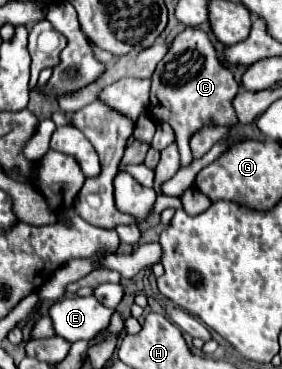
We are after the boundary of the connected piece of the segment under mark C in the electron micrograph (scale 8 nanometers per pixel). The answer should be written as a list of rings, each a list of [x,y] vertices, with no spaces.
[[[185,28],[179,32],[163,60],[157,64],[151,76],[151,96],[147,112],[155,122],[167,122],[173,126],[177,136],[177,146],[181,154],[181,164],[191,164],[189,140],[193,134],[203,130],[203,126],[235,126],[237,114],[233,108],[233,98],[239,92],[239,84],[231,70],[221,62],[217,50],[211,46],[207,34],[199,28]]]

